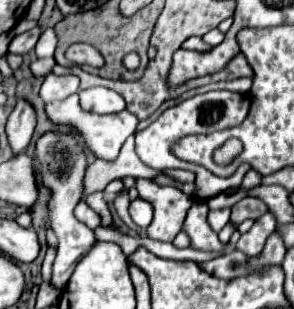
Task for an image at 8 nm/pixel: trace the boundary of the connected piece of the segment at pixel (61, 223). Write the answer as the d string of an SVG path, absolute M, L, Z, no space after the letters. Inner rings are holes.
M54 131L54 133L46 133L38 139L36 159L38 159L38 165L40 165L42 183L52 189L50 227L58 235L58 253L56 253L56 259L54 259L52 285L56 289L62 289L68 283L70 275L74 273L74 267L78 265L78 261L98 241L94 231L84 227L84 223L80 223L74 217L74 207L78 205L78 201L82 197L82 179L84 179L84 173L86 173L86 151L84 151L84 143L78 135Z

